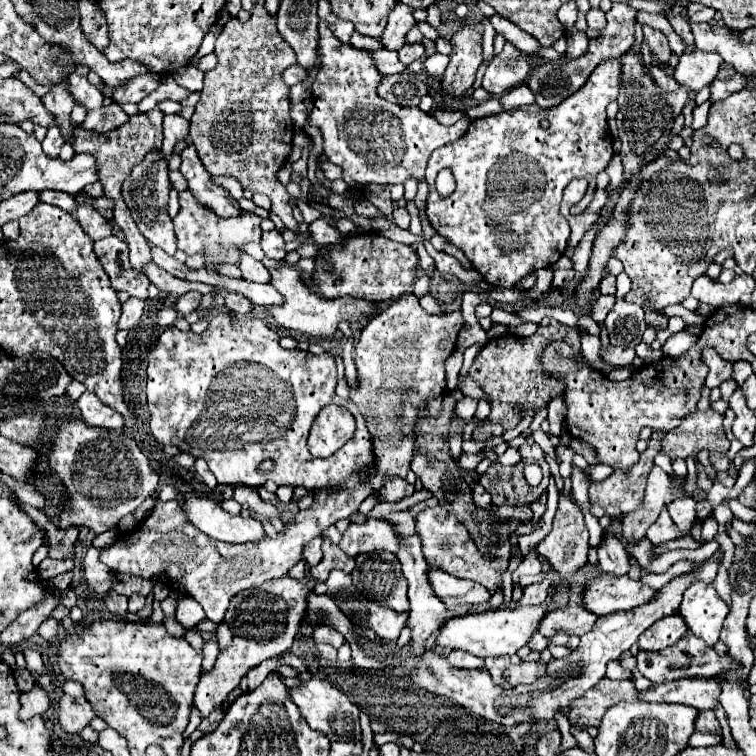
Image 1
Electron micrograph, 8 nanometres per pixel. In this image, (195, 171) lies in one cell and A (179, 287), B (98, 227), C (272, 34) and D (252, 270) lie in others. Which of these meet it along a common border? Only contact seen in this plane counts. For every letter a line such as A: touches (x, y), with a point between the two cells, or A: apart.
A: apart
B: apart
C: touches (200, 159)
D: apart

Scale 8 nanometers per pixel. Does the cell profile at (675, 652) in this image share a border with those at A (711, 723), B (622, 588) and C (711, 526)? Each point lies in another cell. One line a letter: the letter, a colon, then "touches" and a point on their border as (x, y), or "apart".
A: apart
B: apart
C: apart

